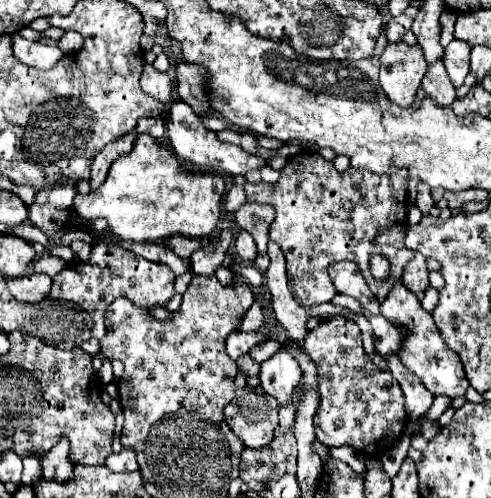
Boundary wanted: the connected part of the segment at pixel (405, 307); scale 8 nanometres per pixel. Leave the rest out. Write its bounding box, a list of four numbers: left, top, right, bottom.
[380,282,470,398]

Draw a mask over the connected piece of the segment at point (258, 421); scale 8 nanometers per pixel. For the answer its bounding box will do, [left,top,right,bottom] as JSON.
[224,386,280,448]

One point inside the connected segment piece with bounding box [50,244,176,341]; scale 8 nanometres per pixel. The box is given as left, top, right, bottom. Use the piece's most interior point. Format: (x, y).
(111, 272)

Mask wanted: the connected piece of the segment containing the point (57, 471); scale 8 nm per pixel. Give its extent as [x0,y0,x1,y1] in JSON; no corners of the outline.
[42,440,72,482]

